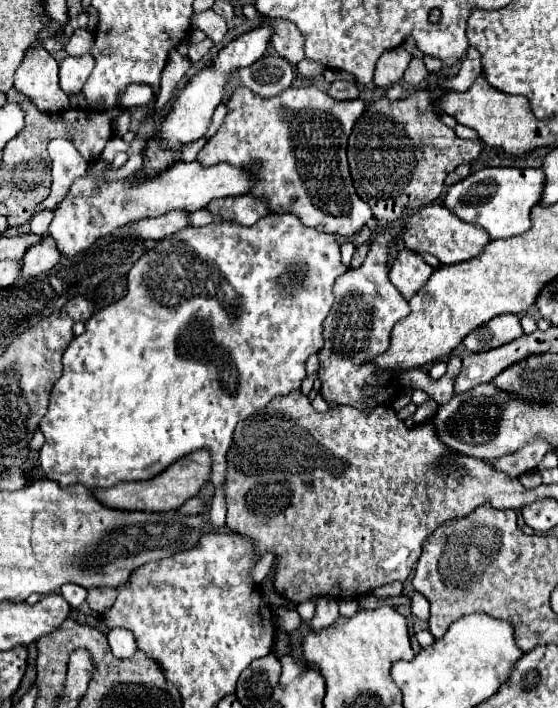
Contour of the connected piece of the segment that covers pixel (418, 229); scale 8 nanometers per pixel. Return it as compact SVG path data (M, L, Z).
M431 204L417 210L409 220L403 232L403 240L409 250L419 254L433 254L441 264L457 264L469 258L475 258L483 252L483 248L491 242L491 236L483 226L475 226L471 222L463 222L443 204Z

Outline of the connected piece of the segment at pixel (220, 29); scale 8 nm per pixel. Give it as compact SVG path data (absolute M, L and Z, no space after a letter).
M205 10L191 16L191 28L199 28L207 34L209 40L219 42L227 32L227 22L221 16L217 16L213 10Z

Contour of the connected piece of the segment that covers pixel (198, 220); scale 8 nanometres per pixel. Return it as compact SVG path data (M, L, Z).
M207 208L189 212L189 223L194 227L202 227L210 223L222 223L223 218L212 215Z

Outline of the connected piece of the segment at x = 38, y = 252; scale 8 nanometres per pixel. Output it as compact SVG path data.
M45 236L43 242L27 248L27 254L23 256L23 276L37 276L43 272L49 272L57 262L61 254L55 246L55 240L51 236Z

